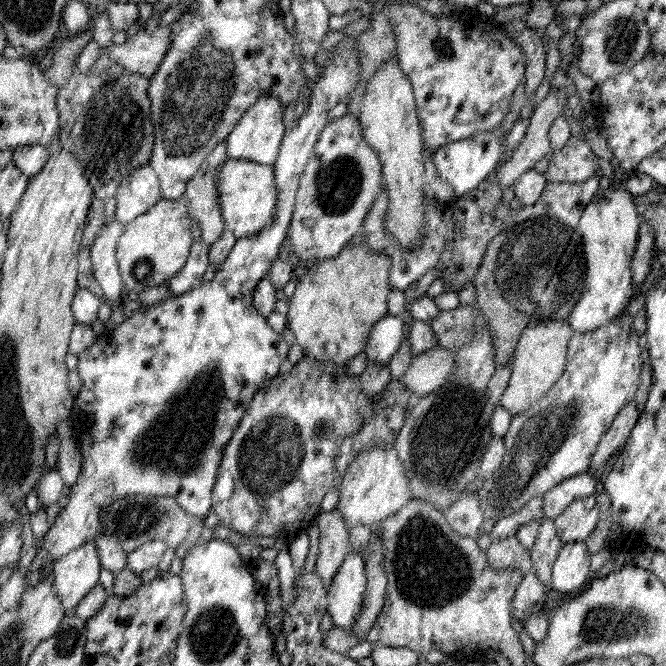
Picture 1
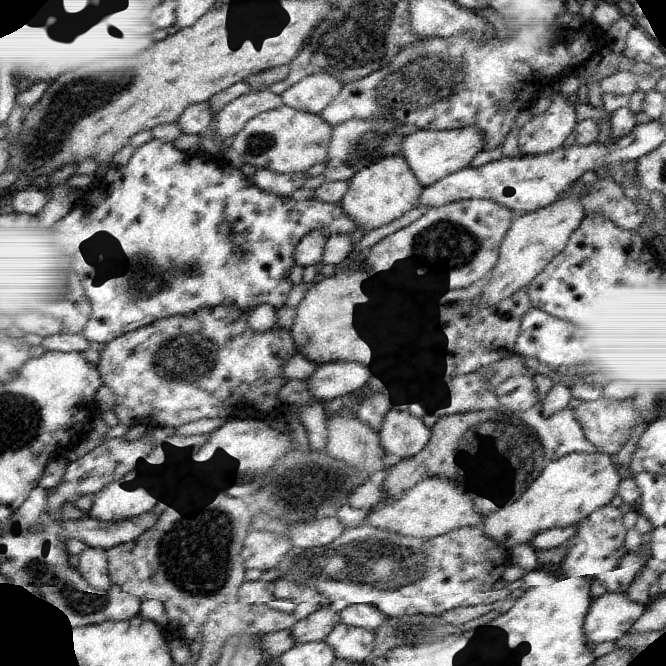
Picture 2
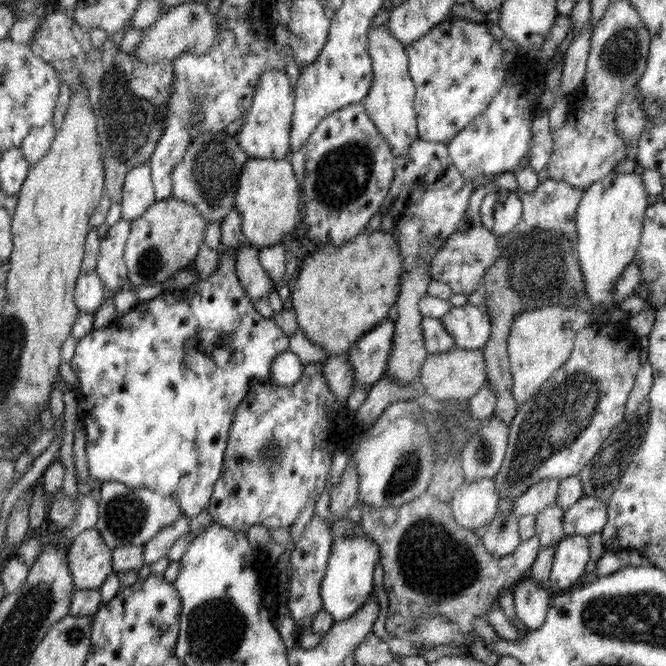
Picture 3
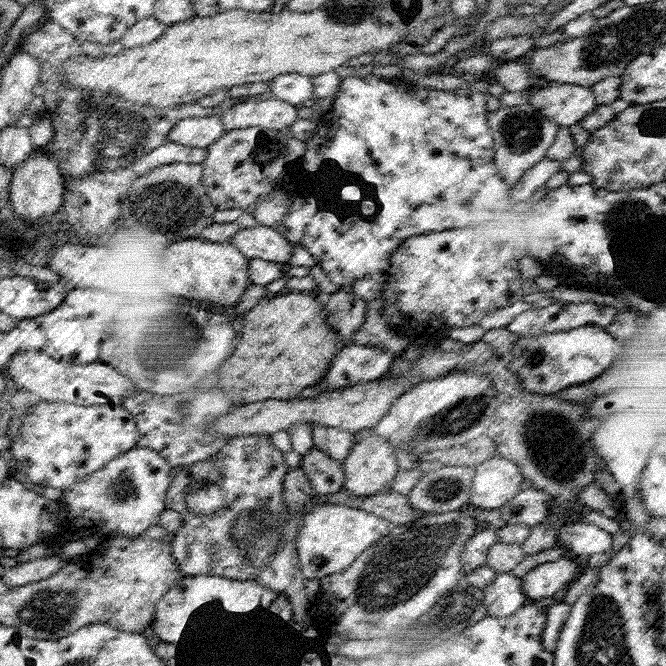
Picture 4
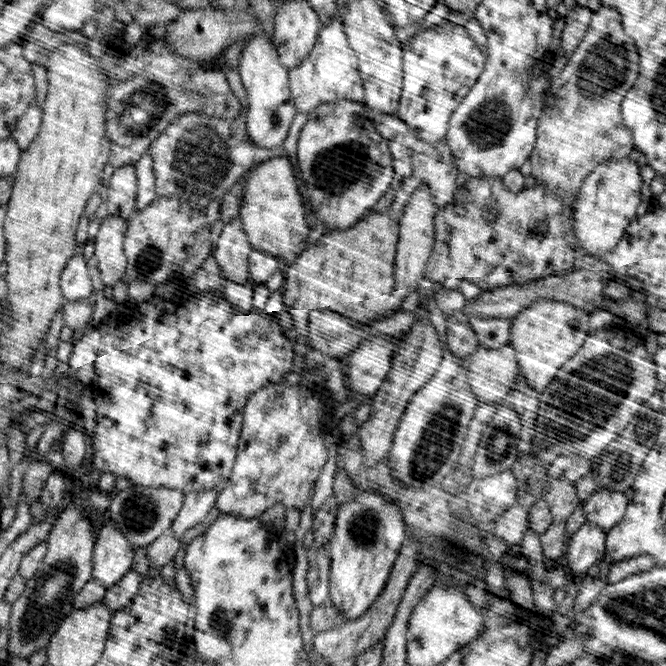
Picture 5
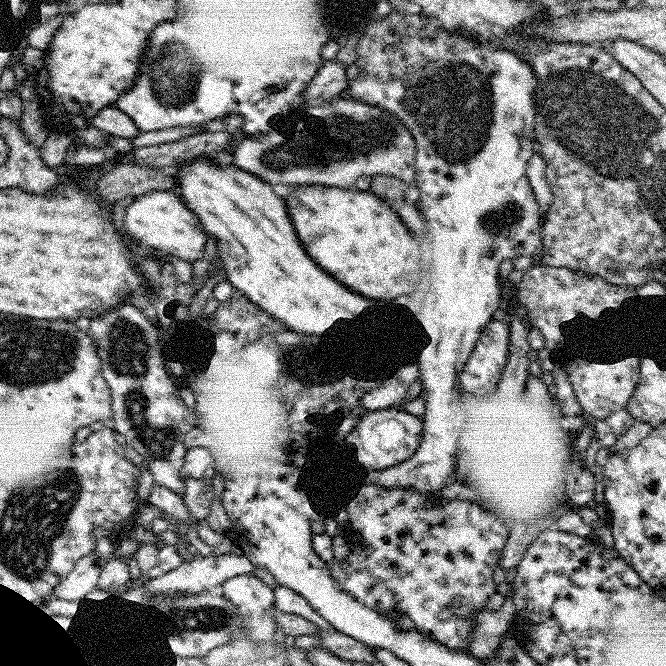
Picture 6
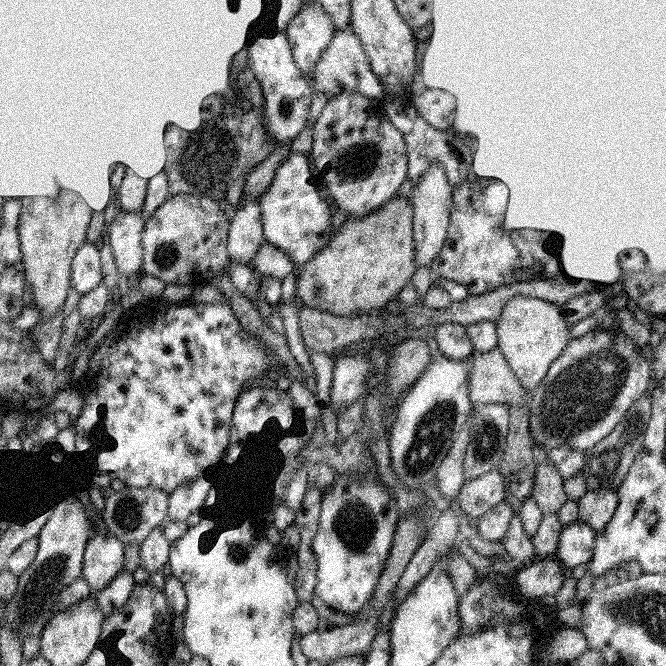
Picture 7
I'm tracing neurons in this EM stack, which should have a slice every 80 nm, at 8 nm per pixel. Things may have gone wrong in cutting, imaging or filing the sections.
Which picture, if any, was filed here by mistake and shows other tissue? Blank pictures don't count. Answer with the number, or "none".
6

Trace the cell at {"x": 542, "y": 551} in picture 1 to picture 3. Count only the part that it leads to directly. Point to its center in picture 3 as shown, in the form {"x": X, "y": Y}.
{"x": 551, "y": 523}

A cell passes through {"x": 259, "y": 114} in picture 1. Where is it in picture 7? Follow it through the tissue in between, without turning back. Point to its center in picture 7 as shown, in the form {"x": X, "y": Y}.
{"x": 288, "y": 94}

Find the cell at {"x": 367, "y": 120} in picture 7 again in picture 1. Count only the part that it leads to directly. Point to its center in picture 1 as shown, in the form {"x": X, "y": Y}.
{"x": 345, "y": 176}

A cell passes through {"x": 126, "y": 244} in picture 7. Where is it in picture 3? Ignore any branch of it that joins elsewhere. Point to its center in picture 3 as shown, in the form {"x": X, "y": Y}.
{"x": 112, "y": 269}

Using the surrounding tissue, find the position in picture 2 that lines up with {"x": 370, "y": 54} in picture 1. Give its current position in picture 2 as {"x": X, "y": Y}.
{"x": 563, "y": 194}

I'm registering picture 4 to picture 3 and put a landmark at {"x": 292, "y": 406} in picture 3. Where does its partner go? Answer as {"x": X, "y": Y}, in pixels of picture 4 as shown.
{"x": 406, "y": 295}

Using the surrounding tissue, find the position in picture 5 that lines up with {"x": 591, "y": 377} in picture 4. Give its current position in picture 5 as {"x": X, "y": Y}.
{"x": 380, "y": 591}

